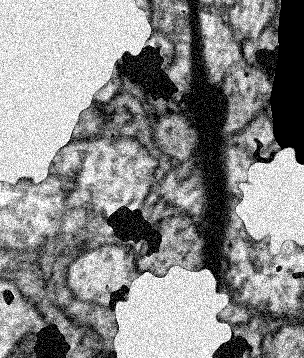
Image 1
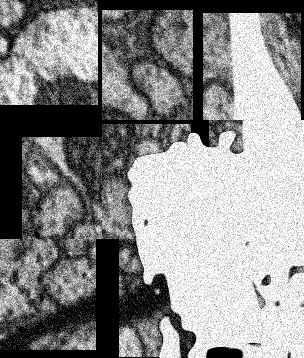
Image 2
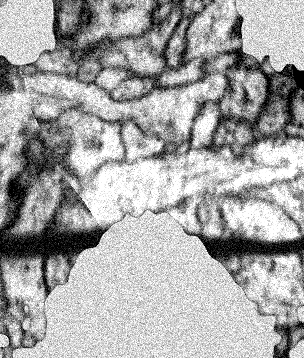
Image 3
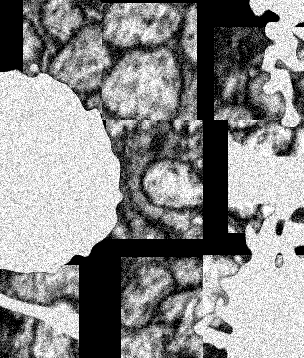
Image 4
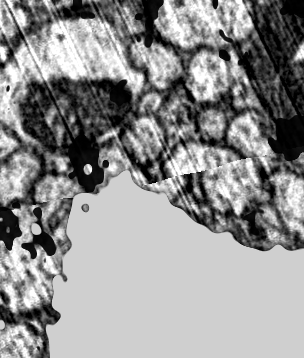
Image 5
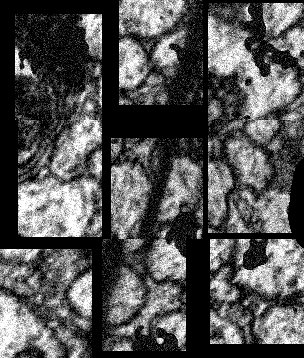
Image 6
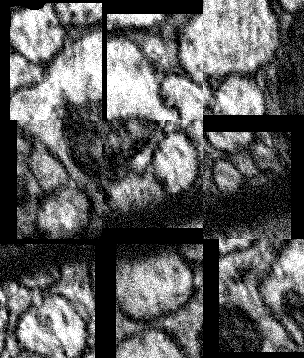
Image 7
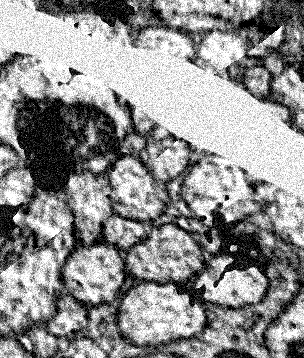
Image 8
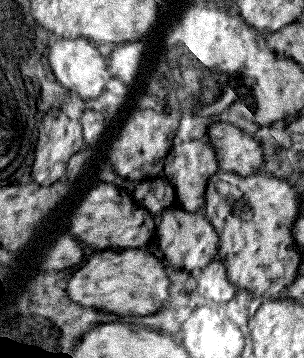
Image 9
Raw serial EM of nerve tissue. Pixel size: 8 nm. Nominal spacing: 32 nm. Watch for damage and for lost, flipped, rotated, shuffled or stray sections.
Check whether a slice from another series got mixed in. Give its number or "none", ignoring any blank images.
3

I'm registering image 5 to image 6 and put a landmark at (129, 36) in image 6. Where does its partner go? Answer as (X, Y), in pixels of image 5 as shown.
(204, 47)

